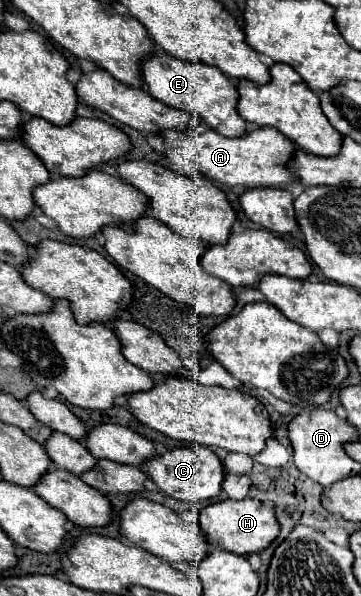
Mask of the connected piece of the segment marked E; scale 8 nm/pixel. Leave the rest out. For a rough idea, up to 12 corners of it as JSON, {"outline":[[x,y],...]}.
{"outline":[[153,51],[151,97],[225,135],[245,133],[235,83],[205,63]]}

